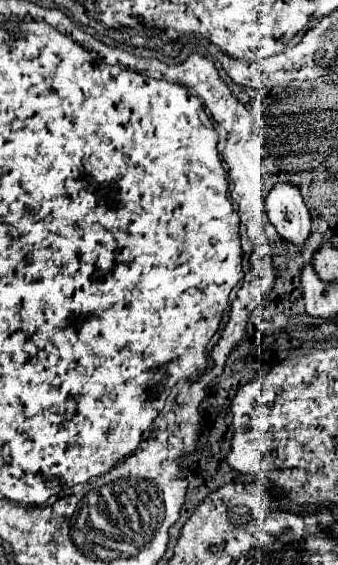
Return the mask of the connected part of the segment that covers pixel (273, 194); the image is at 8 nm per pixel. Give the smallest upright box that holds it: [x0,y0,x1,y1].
[265,182,311,248]

